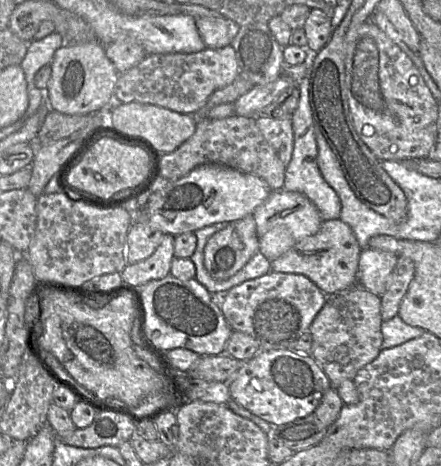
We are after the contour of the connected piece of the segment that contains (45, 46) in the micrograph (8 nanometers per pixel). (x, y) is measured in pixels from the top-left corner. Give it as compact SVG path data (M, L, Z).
M53 32L40 40L28 43L28 50L21 62L26 84L34 84L36 73L45 65L51 64L55 52L65 45L65 38L59 32Z

